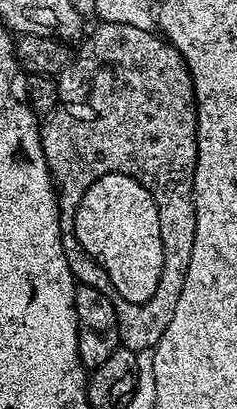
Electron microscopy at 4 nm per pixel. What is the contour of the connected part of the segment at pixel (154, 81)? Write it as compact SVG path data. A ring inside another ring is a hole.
M102 21L89 33L90 30L77 46L79 49L73 54L70 66L57 78L58 102L40 125L42 150L50 177L54 180L54 192L58 195L64 255L78 285L96 287L96 291L111 299L118 297L116 287L112 285L100 261L86 253L74 235L77 208L84 199L84 191L88 191L88 187L92 187L92 183L104 175L123 173L141 183L155 200L165 253L162 281L156 287L156 293L143 304L121 299L114 301L121 348L139 354L153 350L164 331L168 331L168 323L172 323L172 314L176 311L176 302L180 300L180 291L184 291L188 263L192 263L192 243L196 239L194 172L198 158L198 111L194 100L194 79L176 47L157 32L132 27L128 23Z

